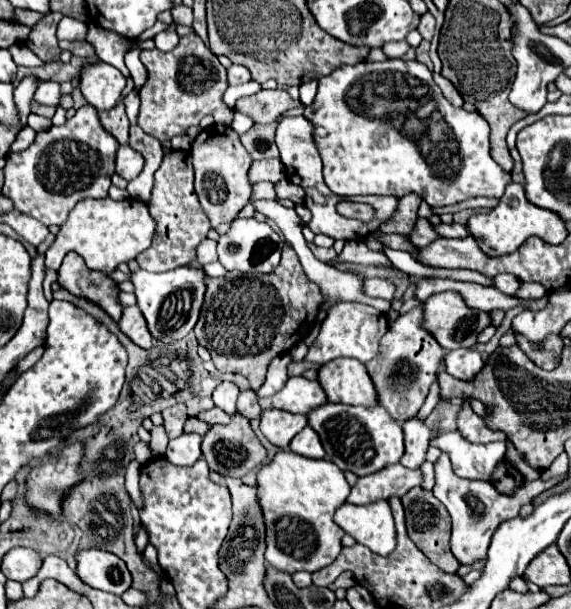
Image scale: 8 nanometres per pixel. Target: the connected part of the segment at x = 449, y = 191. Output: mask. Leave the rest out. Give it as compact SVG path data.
M387 59L383 63L357 63L357 65L343 65L339 69L335 69L333 73L325 75L319 79L319 91L315 101L305 107L303 113L313 125L315 125L315 143L319 147L319 153L323 157L323 177L325 183L329 185L329 189L337 195L397 195L403 197L407 193L417 193L421 195L421 199L425 199L431 207L445 207L445 205L453 205L459 201L465 201L469 197L495 197L499 199L507 187L507 183L511 183L511 175L507 171L503 171L489 155L489 125L487 121L477 113L469 113L461 107L453 107L441 93L441 89L435 85L431 71L427 69L427 65L419 63L419 61L403 61L403 59Z

